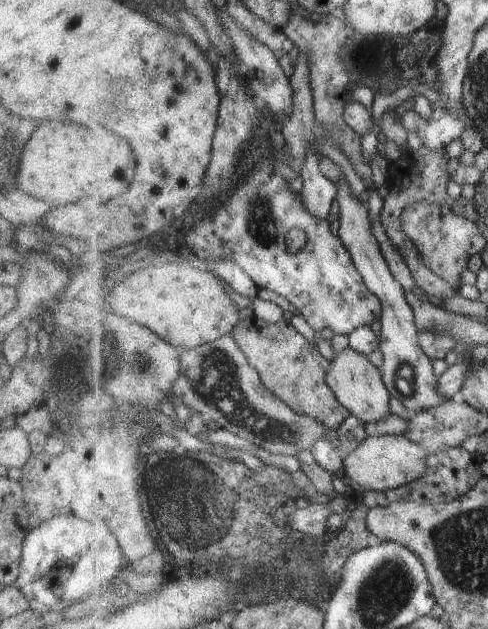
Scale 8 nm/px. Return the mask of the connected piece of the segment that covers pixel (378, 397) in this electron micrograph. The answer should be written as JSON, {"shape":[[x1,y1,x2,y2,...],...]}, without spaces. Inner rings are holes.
{"shape":[[350,345,343,351,335,353,334,360,328,369,328,384,336,392,337,397,353,413,365,423,378,421,391,413,389,403,391,403,391,391,385,383,382,370,373,365,373,361,367,354,358,352]]}

